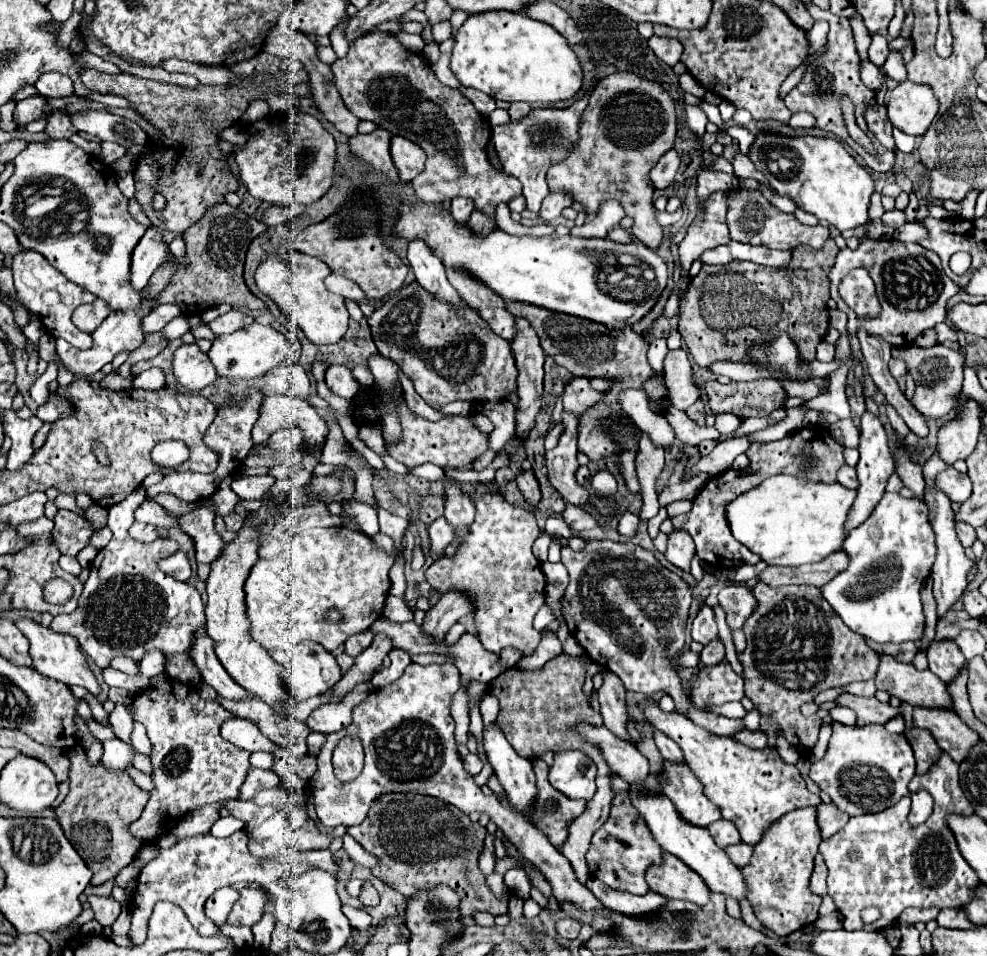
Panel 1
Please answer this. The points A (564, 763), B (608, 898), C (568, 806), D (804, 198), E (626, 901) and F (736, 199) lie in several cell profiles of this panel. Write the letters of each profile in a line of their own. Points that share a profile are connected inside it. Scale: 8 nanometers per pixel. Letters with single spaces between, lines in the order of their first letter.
A
B E
C
D
F

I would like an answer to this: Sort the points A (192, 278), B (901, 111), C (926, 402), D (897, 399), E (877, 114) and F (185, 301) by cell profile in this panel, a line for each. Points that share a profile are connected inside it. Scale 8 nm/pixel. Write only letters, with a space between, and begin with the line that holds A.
A F
B
C
D
E

